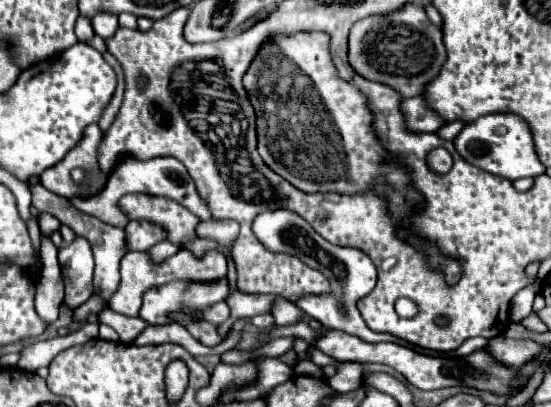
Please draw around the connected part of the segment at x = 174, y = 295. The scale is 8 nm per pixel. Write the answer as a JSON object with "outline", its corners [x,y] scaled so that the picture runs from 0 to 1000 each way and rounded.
{"outline":[[[407,681],[403,690],[312,690],[309,700],[290,700],[287,710],[269,710],[258,730],[258,759],[254,759],[254,779],[269,794],[269,799],[294,799],[294,794],[312,794],[305,769],[312,764],[330,764],[341,769],[352,759],[370,759],[385,744],[407,740],[414,725],[414,686]]]}

